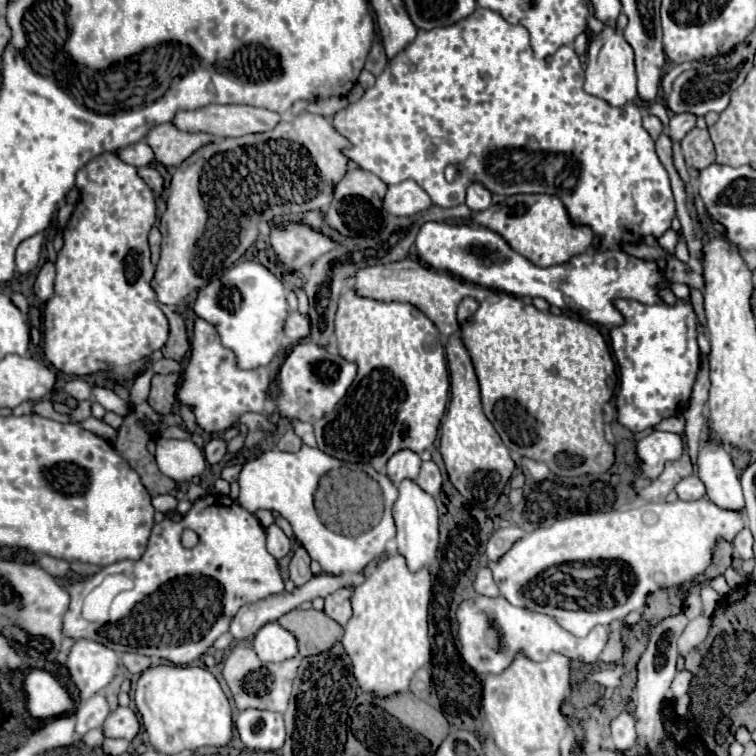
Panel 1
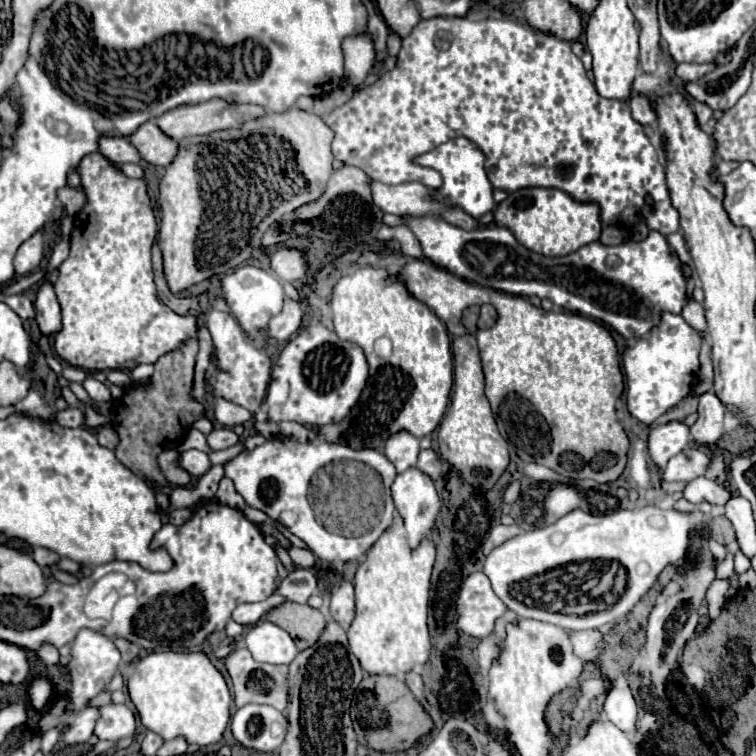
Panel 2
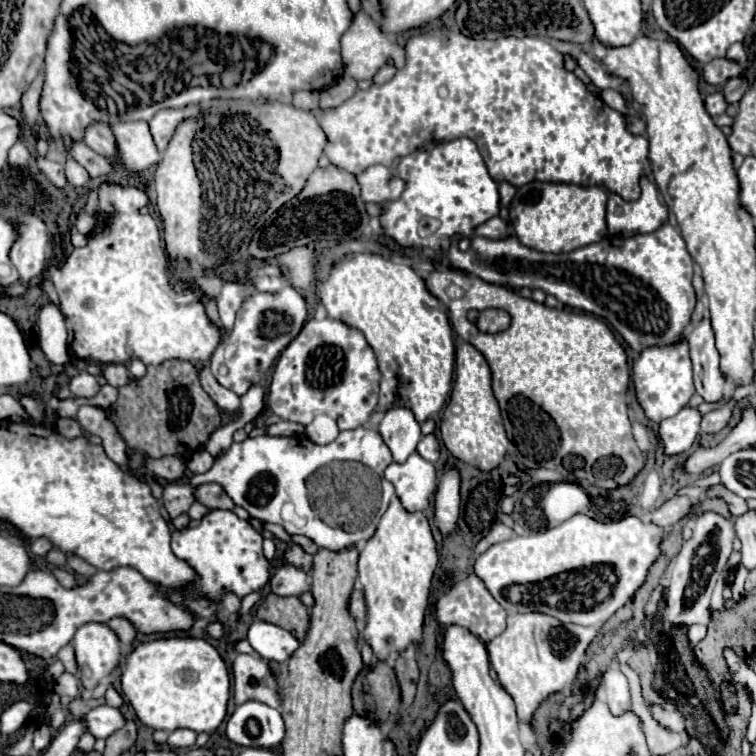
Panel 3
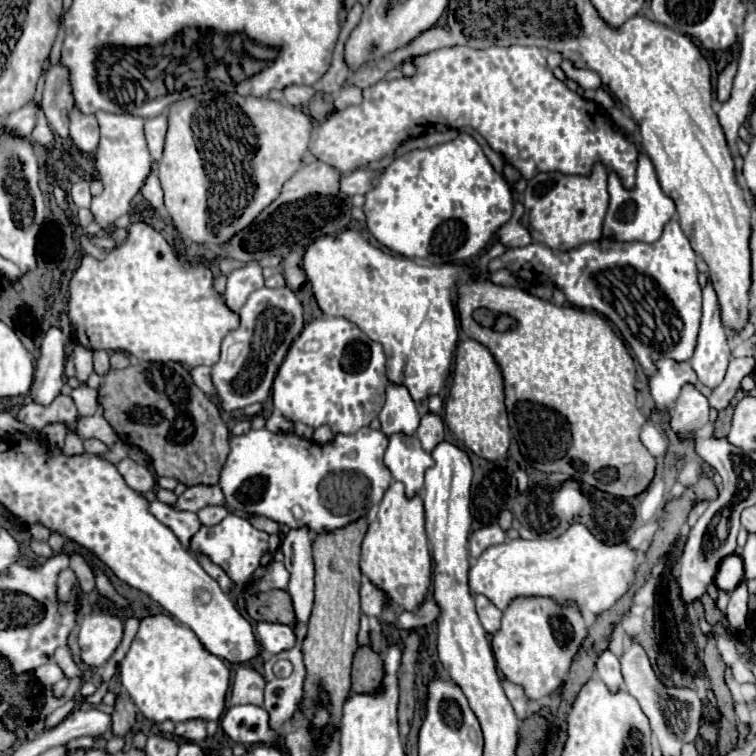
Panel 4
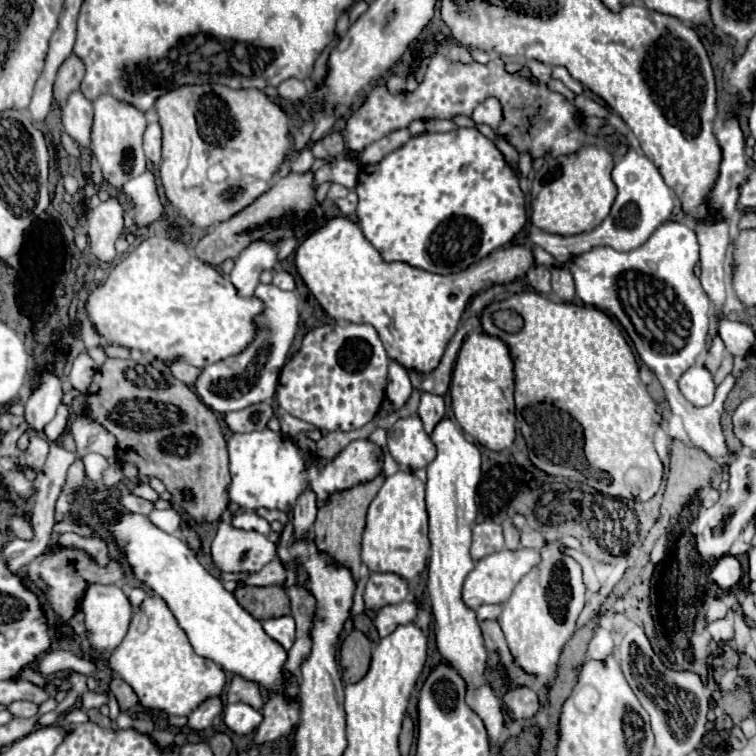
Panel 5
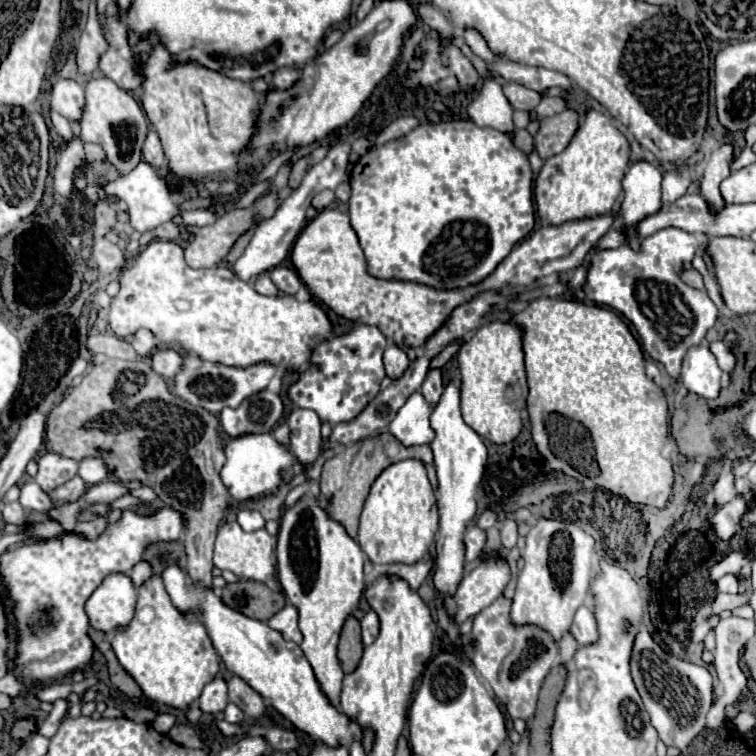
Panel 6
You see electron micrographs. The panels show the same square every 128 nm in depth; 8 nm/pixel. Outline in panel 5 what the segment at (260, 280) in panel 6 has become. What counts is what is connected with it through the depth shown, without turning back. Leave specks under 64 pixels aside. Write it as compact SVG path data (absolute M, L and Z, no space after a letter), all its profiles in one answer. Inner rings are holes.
M258 284L254 296L258 296L266 304L264 314L256 322L260 328L256 340L242 354L204 366L192 386L194 392L200 396L200 400L208 408L220 414L232 410L244 410L246 406L274 398L280 372L286 364L288 350L298 328L298 302L294 292L284 292L274 284Z

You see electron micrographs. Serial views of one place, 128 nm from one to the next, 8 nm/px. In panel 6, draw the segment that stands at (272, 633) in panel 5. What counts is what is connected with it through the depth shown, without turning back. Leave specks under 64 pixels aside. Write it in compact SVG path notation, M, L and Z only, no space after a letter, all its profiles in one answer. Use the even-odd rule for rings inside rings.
M286 602L286 606L268 620L268 626L282 632L286 640L292 640L296 644L300 644L302 640L300 628L298 628L298 612L296 612L296 606L290 602Z

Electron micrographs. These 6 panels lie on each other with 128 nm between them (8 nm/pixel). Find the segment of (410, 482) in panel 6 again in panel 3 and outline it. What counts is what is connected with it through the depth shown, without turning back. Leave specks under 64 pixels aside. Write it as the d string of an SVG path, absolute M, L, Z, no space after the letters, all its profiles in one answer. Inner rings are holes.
M394 496L388 510L378 522L374 536L366 542L360 554L360 560L358 560L358 578L364 586L366 608L368 608L368 626L364 628L360 638L372 646L374 654L380 660L386 660L392 650L404 652L412 642L420 642L424 612L428 606L428 596L430 596L430 586L432 586L436 564L438 564L438 554L436 554L436 544L430 532L428 518L422 512L408 512L400 504L400 498Z

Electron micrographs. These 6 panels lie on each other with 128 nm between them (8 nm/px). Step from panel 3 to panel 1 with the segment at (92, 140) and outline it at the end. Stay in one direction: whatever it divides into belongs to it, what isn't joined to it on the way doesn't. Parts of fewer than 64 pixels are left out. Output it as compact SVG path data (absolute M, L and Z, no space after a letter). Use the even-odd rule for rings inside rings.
M136 142L134 146L122 148L116 154L120 156L120 160L124 160L126 164L132 164L136 168L148 166L154 160L154 154L152 154L152 150L150 150L150 146L146 142Z

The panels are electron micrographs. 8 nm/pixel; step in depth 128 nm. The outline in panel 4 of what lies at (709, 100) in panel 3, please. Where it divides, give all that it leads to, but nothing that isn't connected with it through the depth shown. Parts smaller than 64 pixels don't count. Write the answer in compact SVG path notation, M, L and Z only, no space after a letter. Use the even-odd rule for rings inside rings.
M732 58L730 60L730 64L720 72L720 76L718 76L718 100L728 100L728 96L730 96L730 90L732 90L732 80L734 80L734 76L736 76L736 58Z

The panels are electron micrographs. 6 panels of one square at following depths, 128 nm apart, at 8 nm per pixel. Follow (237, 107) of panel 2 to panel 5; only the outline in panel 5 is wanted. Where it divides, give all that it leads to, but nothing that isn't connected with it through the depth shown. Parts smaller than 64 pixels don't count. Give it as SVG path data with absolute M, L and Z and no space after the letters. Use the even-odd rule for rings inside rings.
M150 122L144 134L144 154L152 164L160 164L162 156L160 156L160 124L158 122Z

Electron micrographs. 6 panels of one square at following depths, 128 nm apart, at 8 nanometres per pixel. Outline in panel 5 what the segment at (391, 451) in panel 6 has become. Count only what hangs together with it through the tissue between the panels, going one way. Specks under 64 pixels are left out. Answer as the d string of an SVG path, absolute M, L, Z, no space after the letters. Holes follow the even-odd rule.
M384 472L376 476L376 480L370 480L368 484L356 484L356 488L348 488L348 492L336 492L336 496L330 496L324 506L318 510L318 518L314 522L314 534L316 542L322 550L326 550L330 556L334 556L338 562L346 564L354 576L358 578L358 568L360 568L360 540L364 532L364 518L366 518L366 508L376 496L376 492L382 486Z

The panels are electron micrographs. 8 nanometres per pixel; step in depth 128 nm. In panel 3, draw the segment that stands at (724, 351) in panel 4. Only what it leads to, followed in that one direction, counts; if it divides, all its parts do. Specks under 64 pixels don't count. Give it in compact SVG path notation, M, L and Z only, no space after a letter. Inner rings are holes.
M708 316L696 322L688 334L690 360L694 364L696 392L706 402L716 402L724 394L726 378L720 372L720 352L716 352L716 340L712 336L712 324Z

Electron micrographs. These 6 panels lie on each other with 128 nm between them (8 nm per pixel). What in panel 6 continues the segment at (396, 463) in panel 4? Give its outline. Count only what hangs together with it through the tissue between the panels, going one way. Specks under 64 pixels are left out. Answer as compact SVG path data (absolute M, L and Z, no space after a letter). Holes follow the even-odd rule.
M412 392L406 404L396 412L396 418L390 422L388 430L404 444L430 444L434 438L432 426L428 424L428 416L432 414L432 406L424 400L422 392Z

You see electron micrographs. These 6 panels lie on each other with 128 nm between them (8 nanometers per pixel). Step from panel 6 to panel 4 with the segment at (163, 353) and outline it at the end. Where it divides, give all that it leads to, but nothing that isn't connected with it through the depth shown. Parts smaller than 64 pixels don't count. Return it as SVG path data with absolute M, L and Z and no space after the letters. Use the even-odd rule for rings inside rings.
M196 366L196 368L188 370L188 372L190 372L194 384L196 384L204 394L208 394L208 396L212 398L212 396L214 396L214 386L212 386L212 382L210 382L210 368L208 368L208 366Z

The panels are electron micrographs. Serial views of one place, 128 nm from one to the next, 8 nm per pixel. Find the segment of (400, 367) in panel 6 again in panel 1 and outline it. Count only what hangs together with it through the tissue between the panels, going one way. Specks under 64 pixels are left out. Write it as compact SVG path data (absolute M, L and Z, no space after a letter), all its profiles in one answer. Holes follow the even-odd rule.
M404 448L404 452L394 452L386 464L386 474L392 478L394 484L400 484L404 478L412 478L416 480L418 472L420 472L420 456L416 452L408 452L408 448Z

